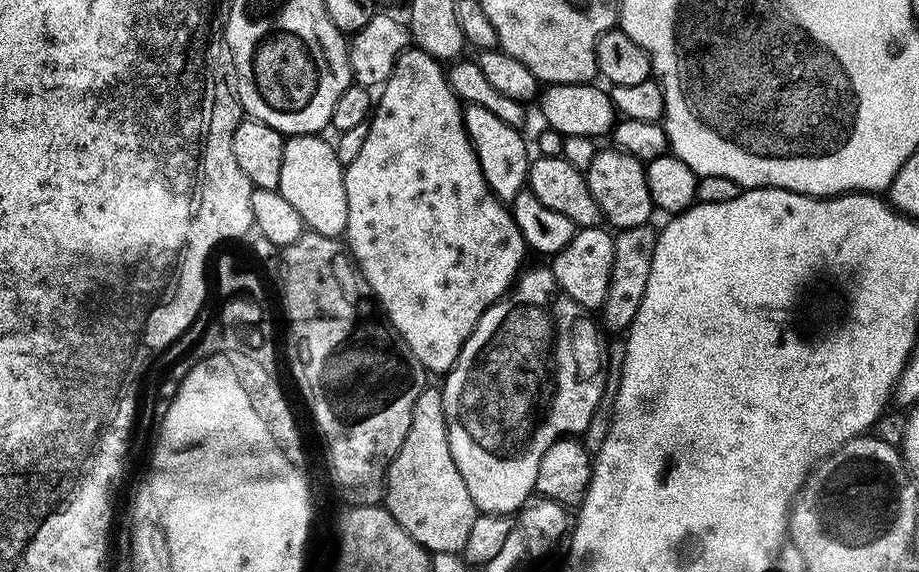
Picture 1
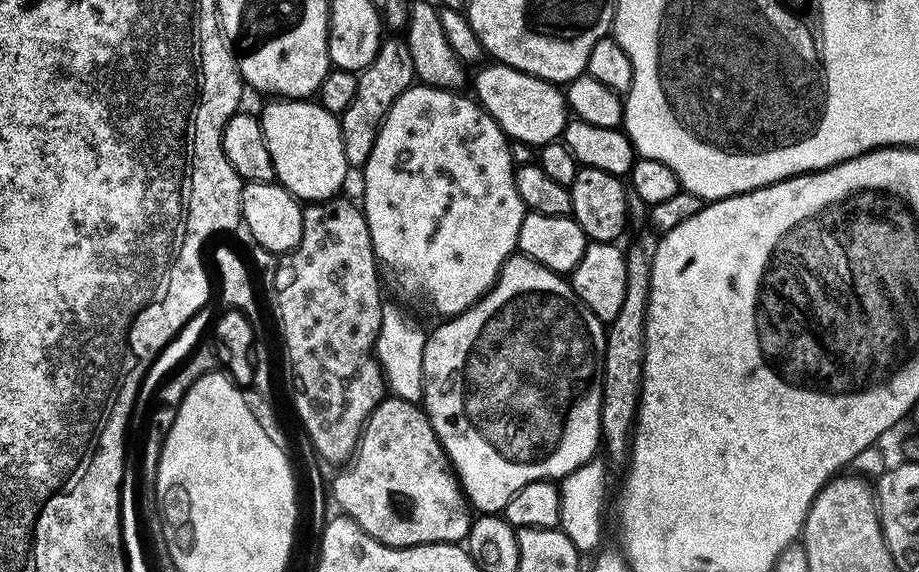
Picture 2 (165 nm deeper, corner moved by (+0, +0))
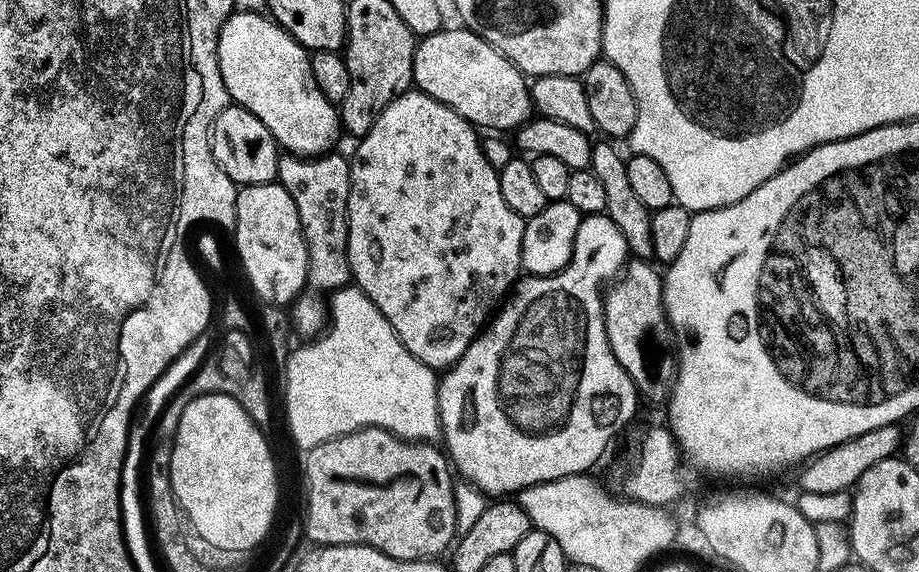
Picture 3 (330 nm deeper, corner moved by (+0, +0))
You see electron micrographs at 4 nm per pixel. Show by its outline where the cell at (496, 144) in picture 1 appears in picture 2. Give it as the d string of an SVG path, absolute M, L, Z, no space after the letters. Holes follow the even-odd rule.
M414 86L409 92L404 92L402 98L398 98L398 102L390 110L390 114L378 134L378 142L374 142L374 152L370 154L370 160L366 162L366 166L362 170L362 176L364 176L362 207L364 217L368 220L370 238L374 242L374 254L379 267L386 273L387 279L389 276L406 295L421 296L422 299L427 300L429 306L438 315L444 316L440 318L458 317L463 312L470 311L479 300L483 300L492 291L506 262L517 255L517 252L521 256L529 256L531 260L538 262L546 270L571 274L578 266L578 262L582 262L590 243L582 226L578 226L578 222L572 216L550 218L546 214L537 212L528 212L526 215L522 194L518 194L516 185L518 164L517 161L512 161L513 145L510 143L508 135L500 129L498 122L494 122L491 114L485 108L481 108L475 99L467 100L464 96L466 95L457 94L455 91L444 91L425 86Z

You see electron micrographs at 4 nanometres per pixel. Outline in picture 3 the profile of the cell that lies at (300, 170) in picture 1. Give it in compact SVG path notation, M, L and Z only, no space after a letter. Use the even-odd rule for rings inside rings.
M237 11L224 23L224 29L220 31L218 75L224 79L229 97L239 107L250 110L250 114L266 122L266 130L274 134L276 143L285 153L305 158L327 156L335 149L332 147L335 146L336 139L342 136L337 105L331 104L326 94L322 94L312 73L312 56L308 49L303 48L275 20L264 16L259 16L256 12Z

